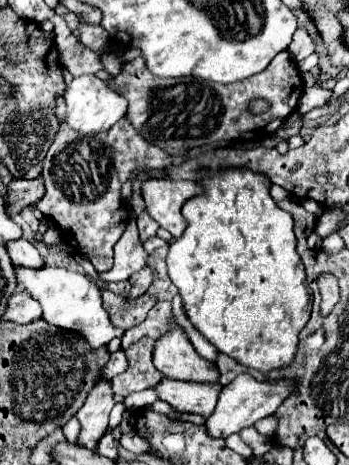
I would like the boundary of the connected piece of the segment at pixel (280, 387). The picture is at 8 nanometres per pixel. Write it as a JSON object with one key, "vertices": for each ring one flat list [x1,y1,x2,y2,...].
{"vertices":[[251,375,235,377,229,385,225,385,221,389,219,403,217,403,213,415,205,423,209,435,225,439,231,433,237,433,239,429,249,427,267,415,273,415,277,411,277,407,281,405,281,401,285,401,285,397,289,397,289,393,293,393,293,389,295,389,293,379,279,379,279,381,269,383,269,381,257,381]]}

